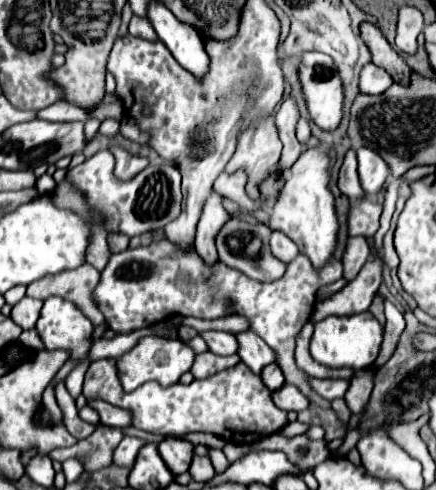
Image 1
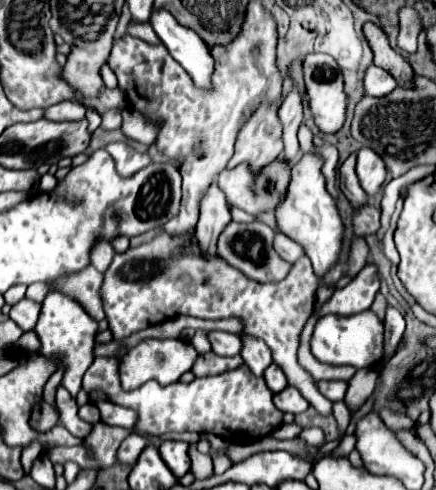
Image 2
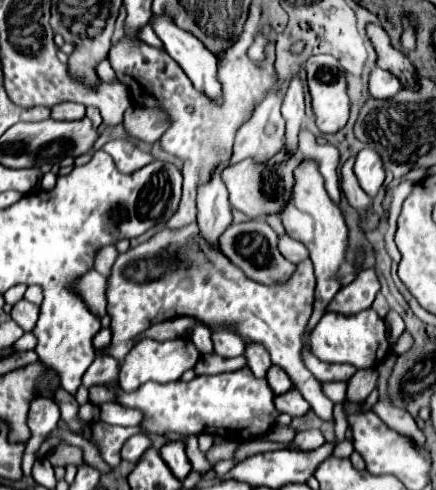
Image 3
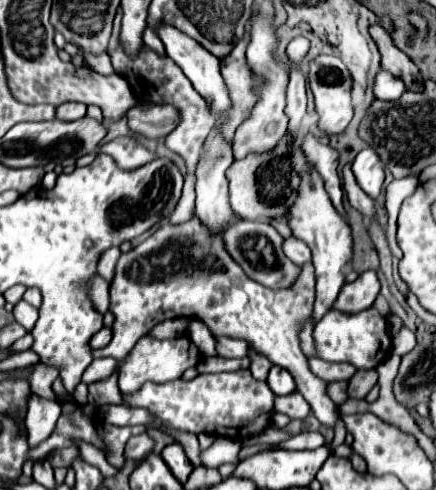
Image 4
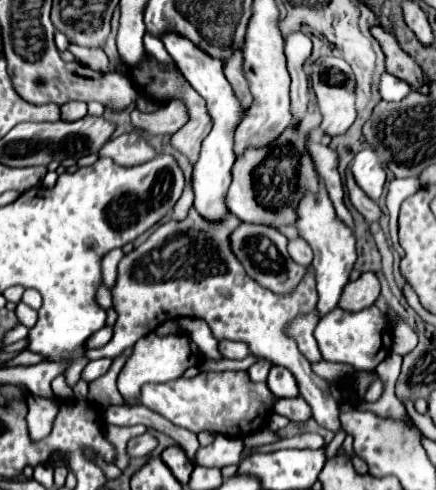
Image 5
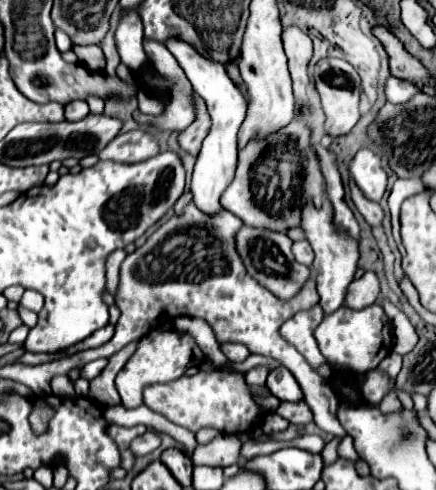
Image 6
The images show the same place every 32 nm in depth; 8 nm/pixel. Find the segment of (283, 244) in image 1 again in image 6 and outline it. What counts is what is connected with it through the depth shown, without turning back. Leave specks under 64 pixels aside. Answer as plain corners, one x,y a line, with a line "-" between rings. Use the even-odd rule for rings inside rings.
300,240
300,242
294,242
292,246
292,252
296,256
296,260
304,266
312,266
314,262
314,252
312,252
312,246
308,244
308,240

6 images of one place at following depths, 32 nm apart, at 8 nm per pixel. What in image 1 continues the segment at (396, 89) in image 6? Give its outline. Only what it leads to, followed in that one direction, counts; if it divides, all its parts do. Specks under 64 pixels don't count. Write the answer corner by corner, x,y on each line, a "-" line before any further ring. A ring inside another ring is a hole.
366,64
362,68
362,74
360,74
360,90
362,94
384,94
390,86
394,84
394,80
390,78
390,74
374,64

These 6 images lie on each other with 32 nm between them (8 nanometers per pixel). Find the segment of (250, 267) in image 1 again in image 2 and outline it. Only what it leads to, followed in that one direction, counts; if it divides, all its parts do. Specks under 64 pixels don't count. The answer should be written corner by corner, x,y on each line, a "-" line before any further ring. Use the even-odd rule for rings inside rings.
254,220
250,224
232,222
218,238
218,254
224,256
224,260
228,260
228,264
242,270
248,278
252,278
256,282
280,282
280,280
284,280
284,276
288,276
292,264
282,260
278,256
278,252
274,250
274,236
276,236
276,232
260,220

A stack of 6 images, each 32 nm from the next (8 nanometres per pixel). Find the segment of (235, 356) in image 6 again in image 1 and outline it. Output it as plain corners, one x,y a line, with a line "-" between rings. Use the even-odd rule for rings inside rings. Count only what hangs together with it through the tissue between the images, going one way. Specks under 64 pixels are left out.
202,332
208,348
218,356
232,356
238,350
238,340
230,332

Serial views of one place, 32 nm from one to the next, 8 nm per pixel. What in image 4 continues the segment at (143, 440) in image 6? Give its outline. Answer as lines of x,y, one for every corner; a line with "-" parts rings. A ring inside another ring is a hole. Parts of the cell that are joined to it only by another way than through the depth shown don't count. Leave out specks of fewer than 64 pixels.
144,432
144,434
134,436
132,440
128,440
128,444
126,444
126,450
124,450
124,452
128,452
128,458
140,460
140,458
148,456
148,454
152,452
152,448
154,448
154,440

